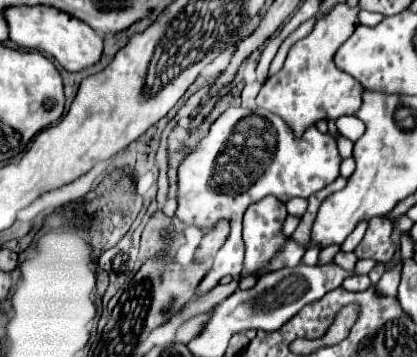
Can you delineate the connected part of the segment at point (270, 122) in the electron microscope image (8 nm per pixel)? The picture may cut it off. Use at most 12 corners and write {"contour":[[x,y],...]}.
{"contour":[[229,107],[177,171],[175,217],[229,219],[201,291],[243,271],[241,219],[265,195],[339,177],[337,141]]}

